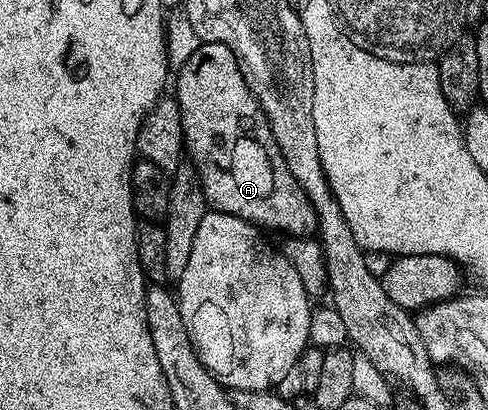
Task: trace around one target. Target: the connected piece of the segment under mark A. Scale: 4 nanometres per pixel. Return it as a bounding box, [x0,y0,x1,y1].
[175,42,318,237]

